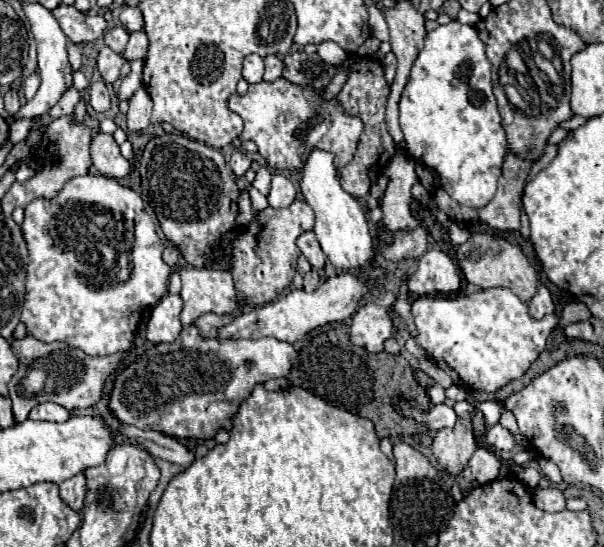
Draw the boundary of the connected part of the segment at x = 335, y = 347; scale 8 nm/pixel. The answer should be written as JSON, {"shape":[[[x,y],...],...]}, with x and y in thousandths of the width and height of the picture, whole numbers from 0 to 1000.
{"shape":[[[566,592],[553,603],[543,603],[523,618],[510,633],[503,633],[483,665],[483,680],[477,698],[483,706],[497,706],[520,724],[530,724],[536,735],[563,742],[576,753],[586,753],[593,761],[603,761],[619,771],[626,801],[646,801],[659,797],[666,801],[669,793],[689,793],[699,790],[705,793],[709,782],[702,775],[689,775],[685,768],[666,764],[662,757],[652,753],[649,742],[642,742],[642,731],[652,720],[672,720],[685,739],[695,746],[712,742],[712,728],[705,713],[689,698],[685,680],[669,651],[649,651],[642,644],[629,647],[613,647],[596,633],[586,633],[576,622],[576,596]]]}

